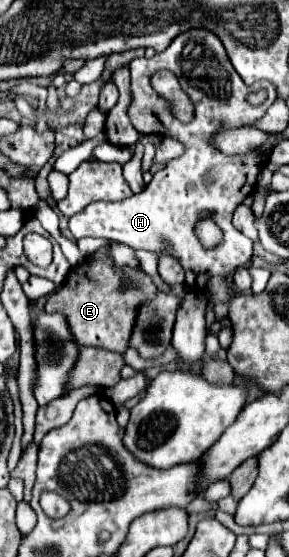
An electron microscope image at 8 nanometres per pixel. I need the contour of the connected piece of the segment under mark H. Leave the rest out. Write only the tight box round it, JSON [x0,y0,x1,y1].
[70,28,272,292]

